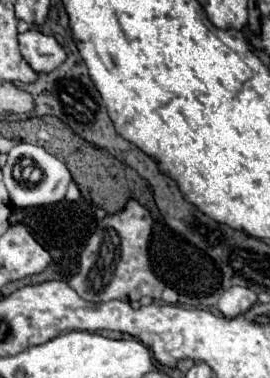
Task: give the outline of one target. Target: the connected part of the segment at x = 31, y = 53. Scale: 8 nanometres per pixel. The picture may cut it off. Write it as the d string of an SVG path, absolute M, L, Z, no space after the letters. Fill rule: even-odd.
M27 30L19 34L19 48L25 62L37 72L55 70L59 62L63 62L63 48L53 36L45 36L37 30Z

